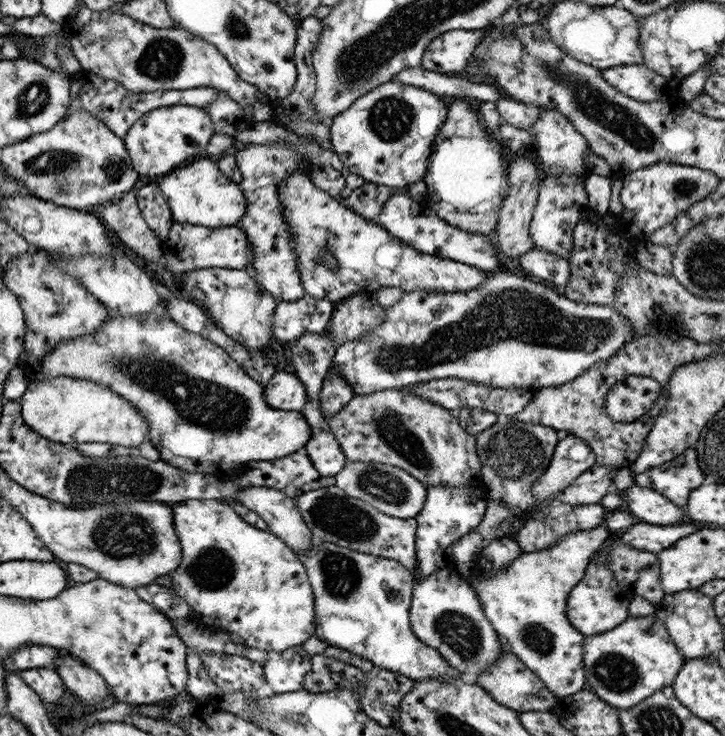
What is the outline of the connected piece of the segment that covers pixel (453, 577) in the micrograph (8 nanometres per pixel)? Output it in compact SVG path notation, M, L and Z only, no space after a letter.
M452 568L437 569L414 583L408 619L413 635L435 650L459 674L477 678L477 674L483 674L495 660L499 660L504 648L502 638L483 616L479 598L466 579Z

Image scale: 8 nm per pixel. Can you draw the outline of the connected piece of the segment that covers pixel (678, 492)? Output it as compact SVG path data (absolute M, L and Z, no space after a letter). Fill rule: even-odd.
M687 448L669 462L634 476L640 487L649 487L659 492L666 500L685 511L689 490L699 486L705 475L697 467L696 449Z

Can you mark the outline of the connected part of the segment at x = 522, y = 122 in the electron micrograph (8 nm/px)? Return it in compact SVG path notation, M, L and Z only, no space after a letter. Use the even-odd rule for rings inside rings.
M508 96L499 98L494 103L502 123L509 124L513 128L521 128L521 130L529 130L541 113L541 109L534 105L519 102Z

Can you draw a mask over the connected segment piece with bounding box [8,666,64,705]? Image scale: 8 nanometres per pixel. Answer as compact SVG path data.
M30 666L27 670L8 672L17 674L45 705L62 696L64 686L53 668Z

